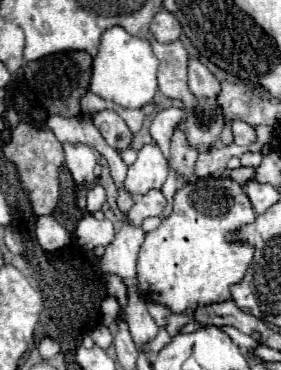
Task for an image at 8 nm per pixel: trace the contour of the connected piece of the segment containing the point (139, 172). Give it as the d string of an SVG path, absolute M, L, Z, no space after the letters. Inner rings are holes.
M146 144L138 152L138 160L128 168L124 188L130 194L144 194L152 188L160 190L168 178L168 164L156 144Z

